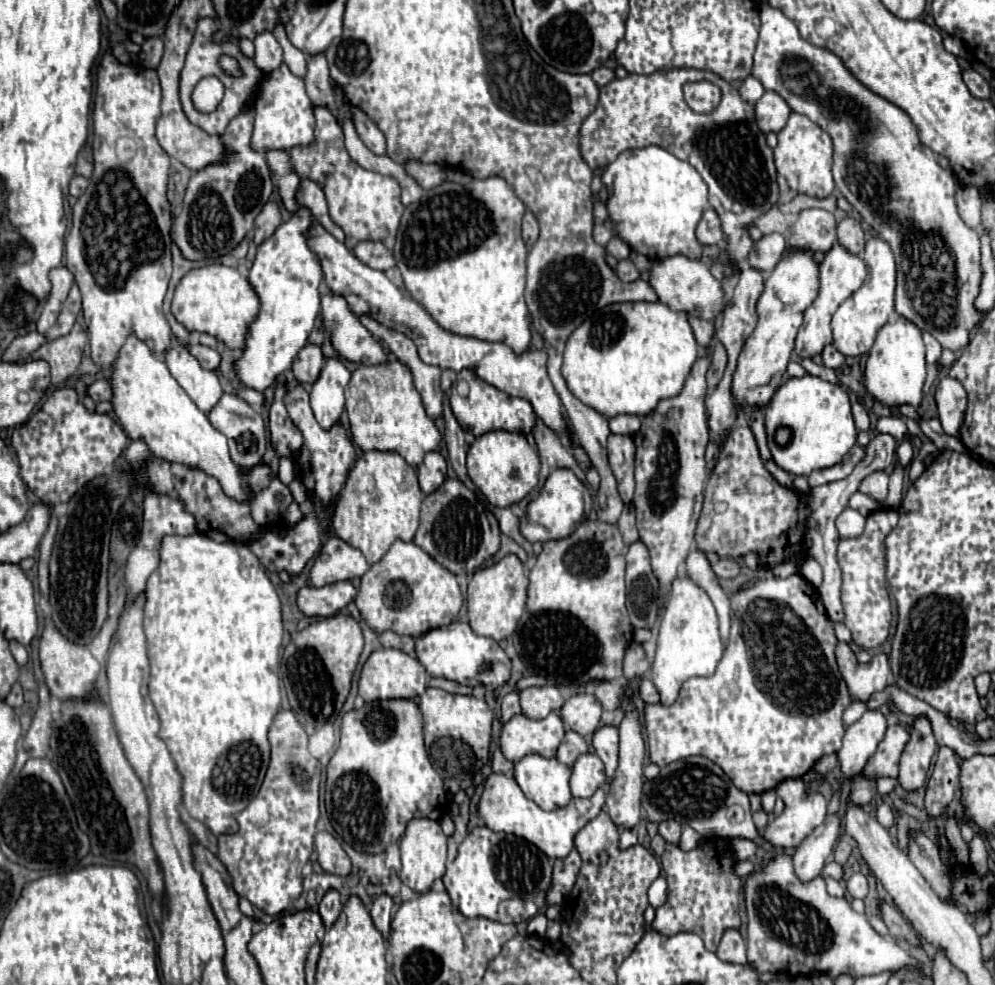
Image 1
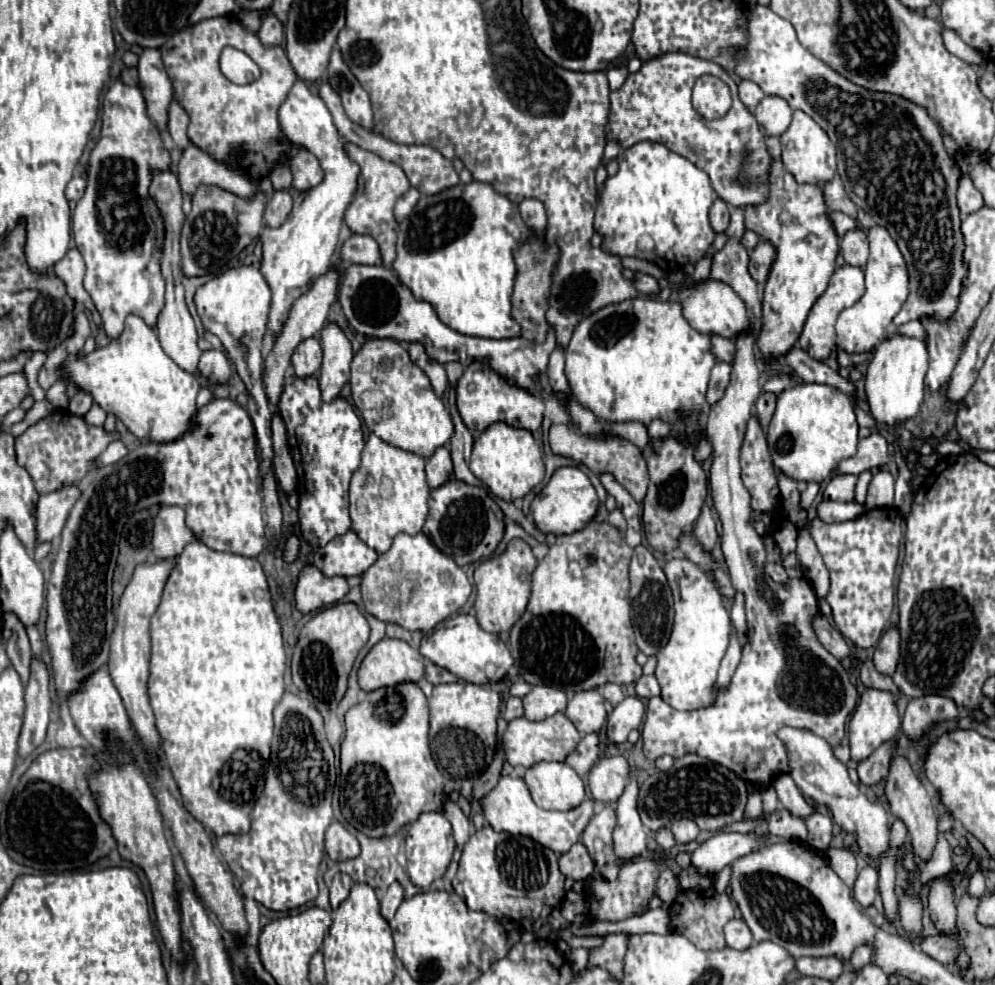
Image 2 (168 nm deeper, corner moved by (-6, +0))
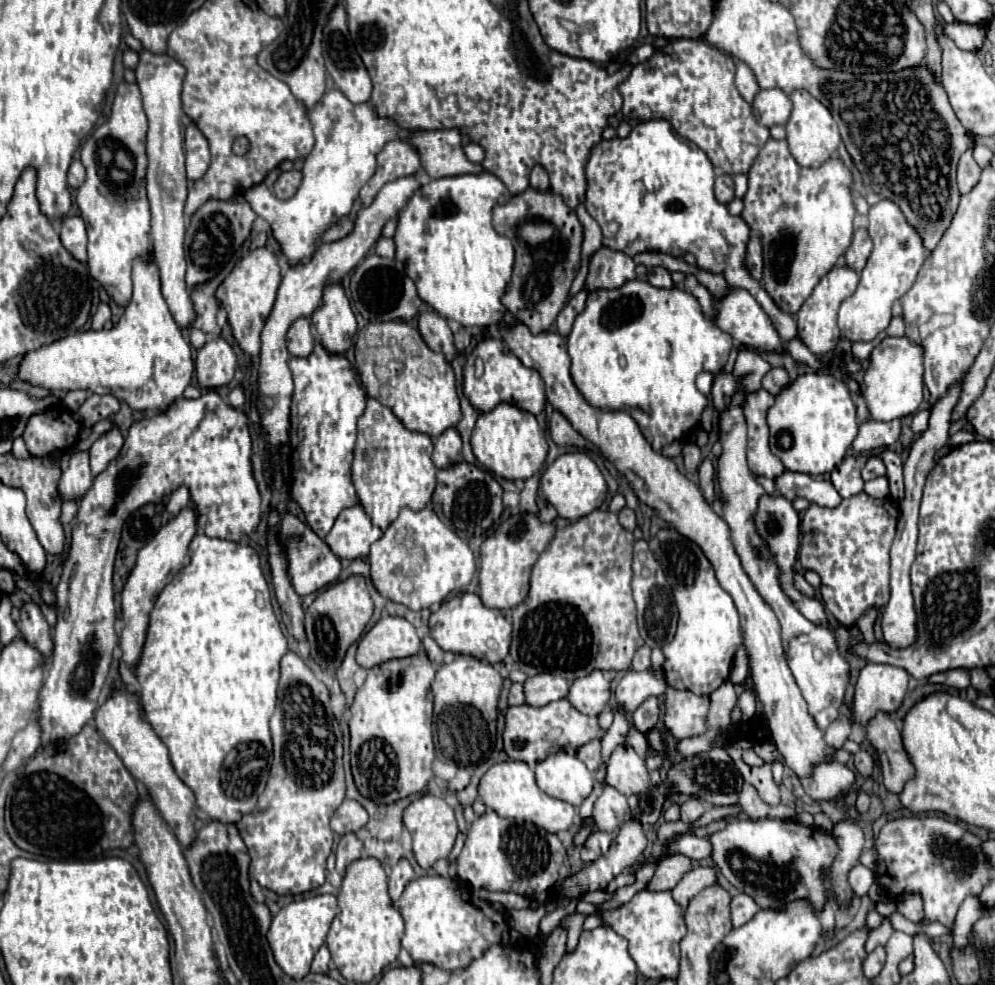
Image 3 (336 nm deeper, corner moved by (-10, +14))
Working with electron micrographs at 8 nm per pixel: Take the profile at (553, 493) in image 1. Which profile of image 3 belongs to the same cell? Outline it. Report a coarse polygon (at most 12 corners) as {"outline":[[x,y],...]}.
{"outline":[[584,452],[558,456],[540,488],[576,522],[606,500],[606,480]]}

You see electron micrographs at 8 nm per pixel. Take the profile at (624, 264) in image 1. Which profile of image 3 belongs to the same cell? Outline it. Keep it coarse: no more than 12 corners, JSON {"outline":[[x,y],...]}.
{"outline":[[650,270],[648,282],[656,288],[674,288],[670,272]]}

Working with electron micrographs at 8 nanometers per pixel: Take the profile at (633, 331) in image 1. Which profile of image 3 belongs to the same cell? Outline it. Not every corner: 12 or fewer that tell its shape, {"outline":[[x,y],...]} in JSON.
{"outline":[[590,292],[568,336],[588,404],[652,448],[698,428],[732,336],[690,292]]}

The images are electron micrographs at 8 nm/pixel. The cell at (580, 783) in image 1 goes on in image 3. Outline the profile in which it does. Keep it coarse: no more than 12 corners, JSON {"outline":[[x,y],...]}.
{"outline":[[620,744],[608,762],[606,784],[624,796],[652,786],[644,760]]}

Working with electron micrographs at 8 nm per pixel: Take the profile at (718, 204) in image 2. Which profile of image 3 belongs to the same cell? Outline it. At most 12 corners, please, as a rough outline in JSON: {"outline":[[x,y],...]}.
{"outline":[[730,174],[716,178],[716,200],[730,204],[734,200],[734,182]]}

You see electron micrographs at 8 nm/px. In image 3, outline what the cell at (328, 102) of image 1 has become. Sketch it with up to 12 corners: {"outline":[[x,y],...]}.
{"outline":[[458,128],[418,130],[418,148],[430,178],[484,172],[462,152]]}

